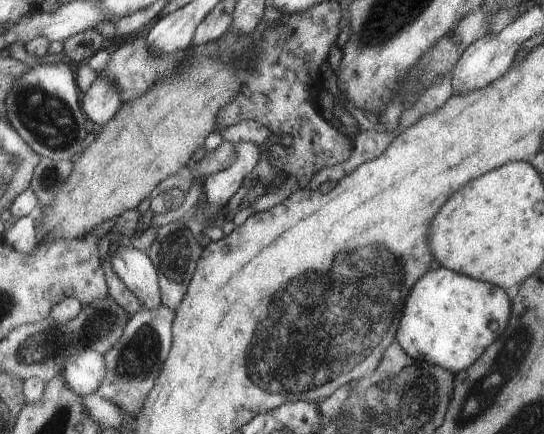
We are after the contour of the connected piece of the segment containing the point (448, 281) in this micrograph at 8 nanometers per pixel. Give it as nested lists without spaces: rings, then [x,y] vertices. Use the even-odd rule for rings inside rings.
[[[440,266],[428,270],[412,287],[395,341],[413,359],[428,361],[457,374],[468,369],[496,341],[511,319],[511,301],[503,287]]]

